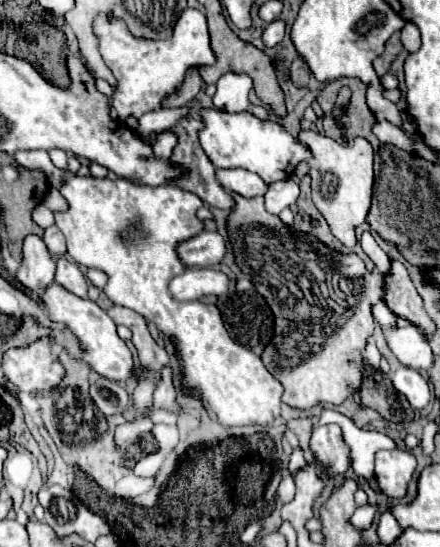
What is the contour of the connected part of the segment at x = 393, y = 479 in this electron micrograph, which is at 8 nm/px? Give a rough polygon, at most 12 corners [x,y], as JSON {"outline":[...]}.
{"outline":[[381,450],[375,478],[383,494],[401,498],[417,466],[409,450]]}

